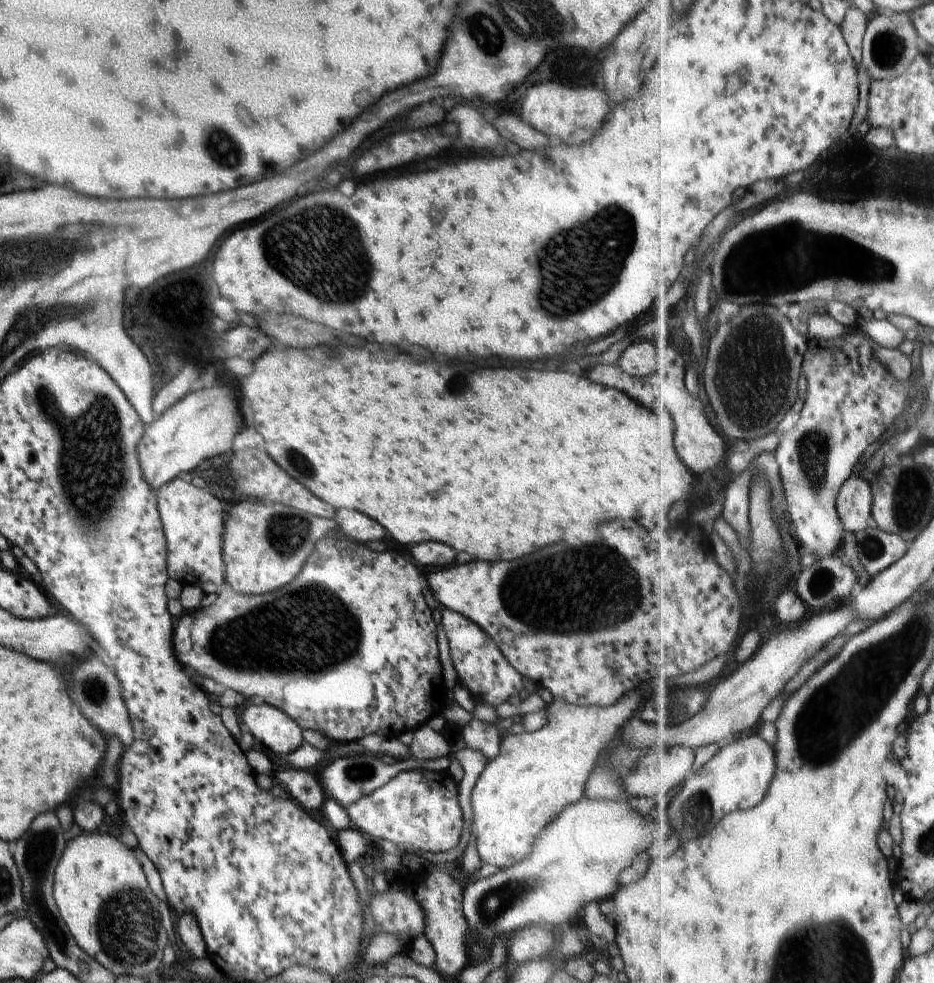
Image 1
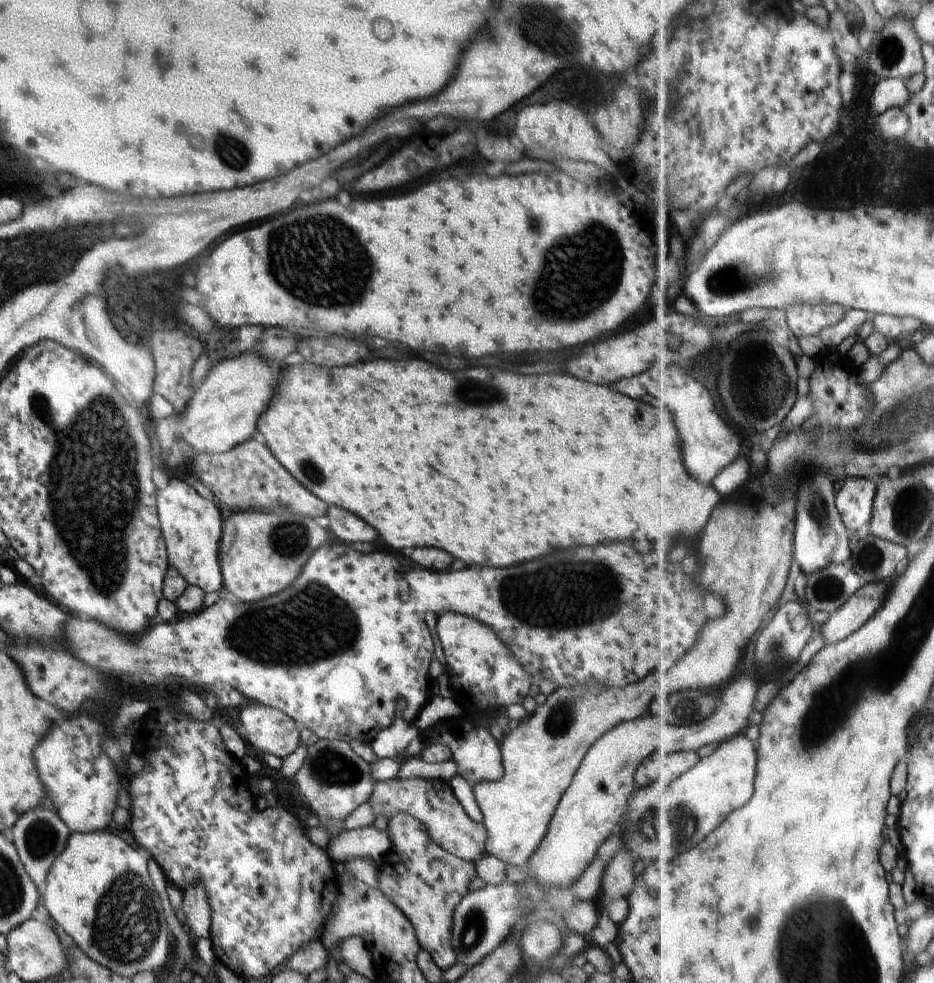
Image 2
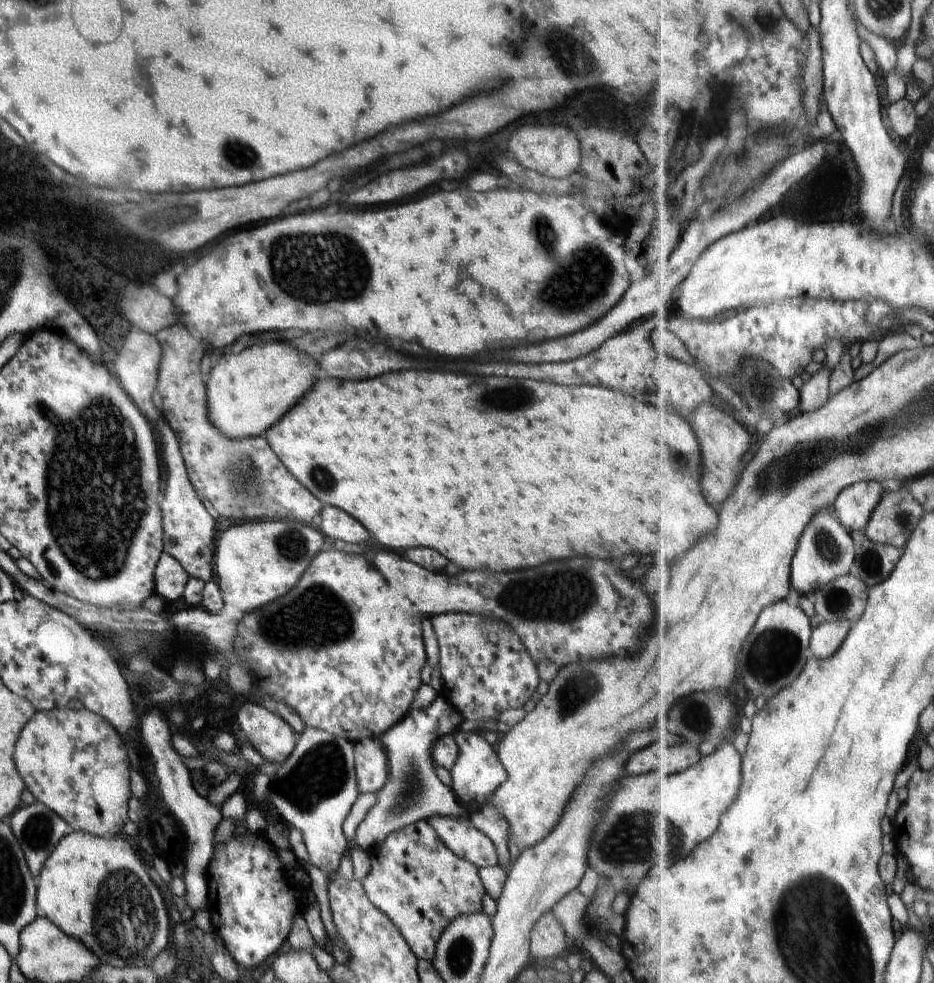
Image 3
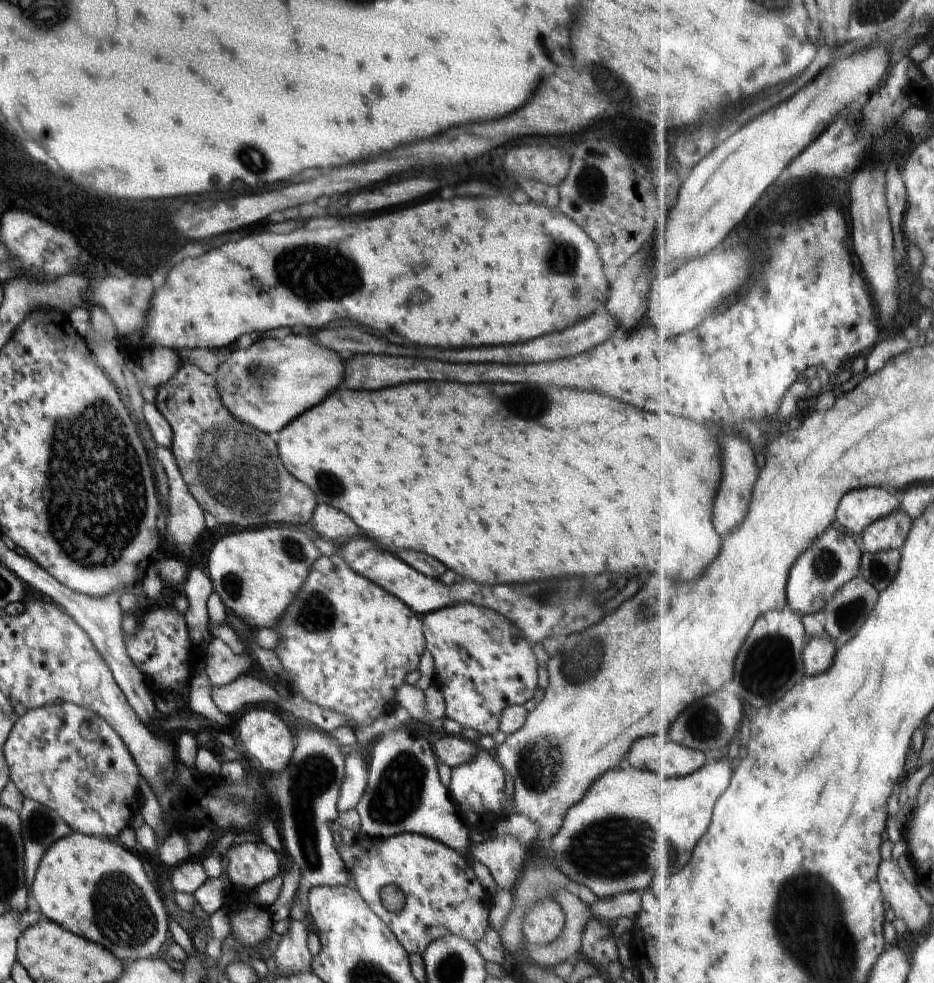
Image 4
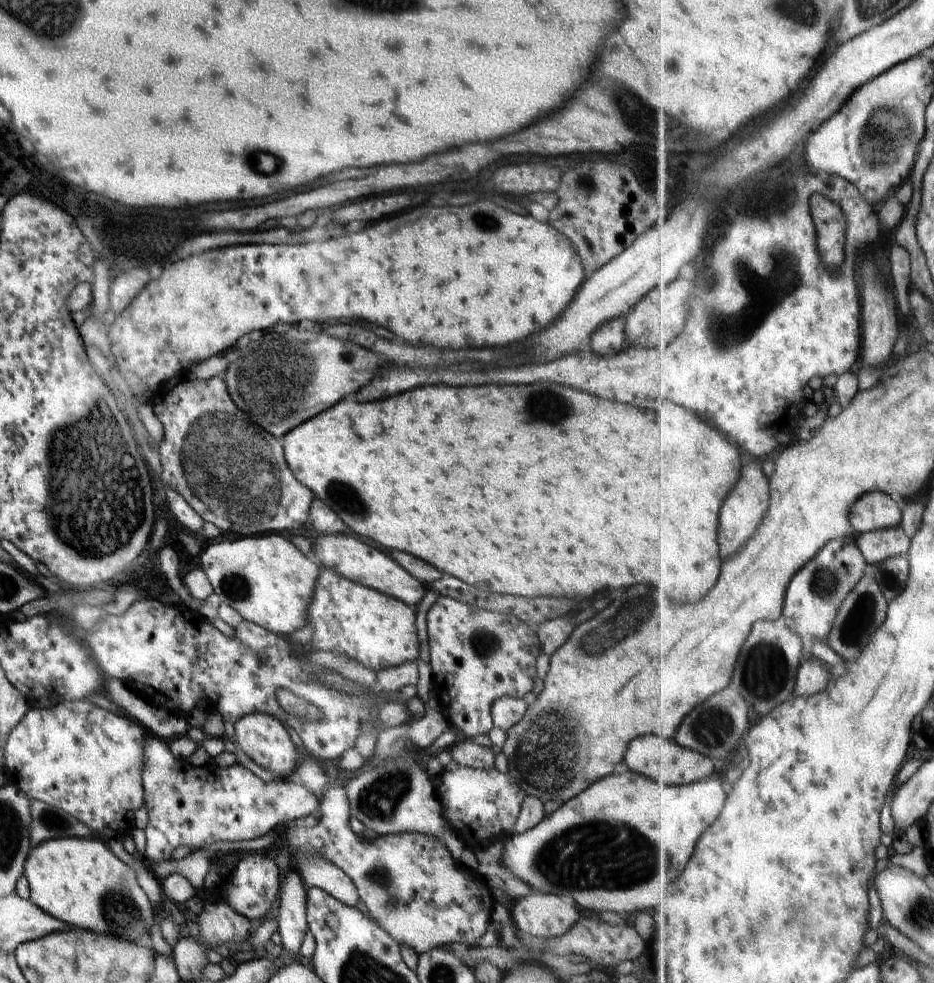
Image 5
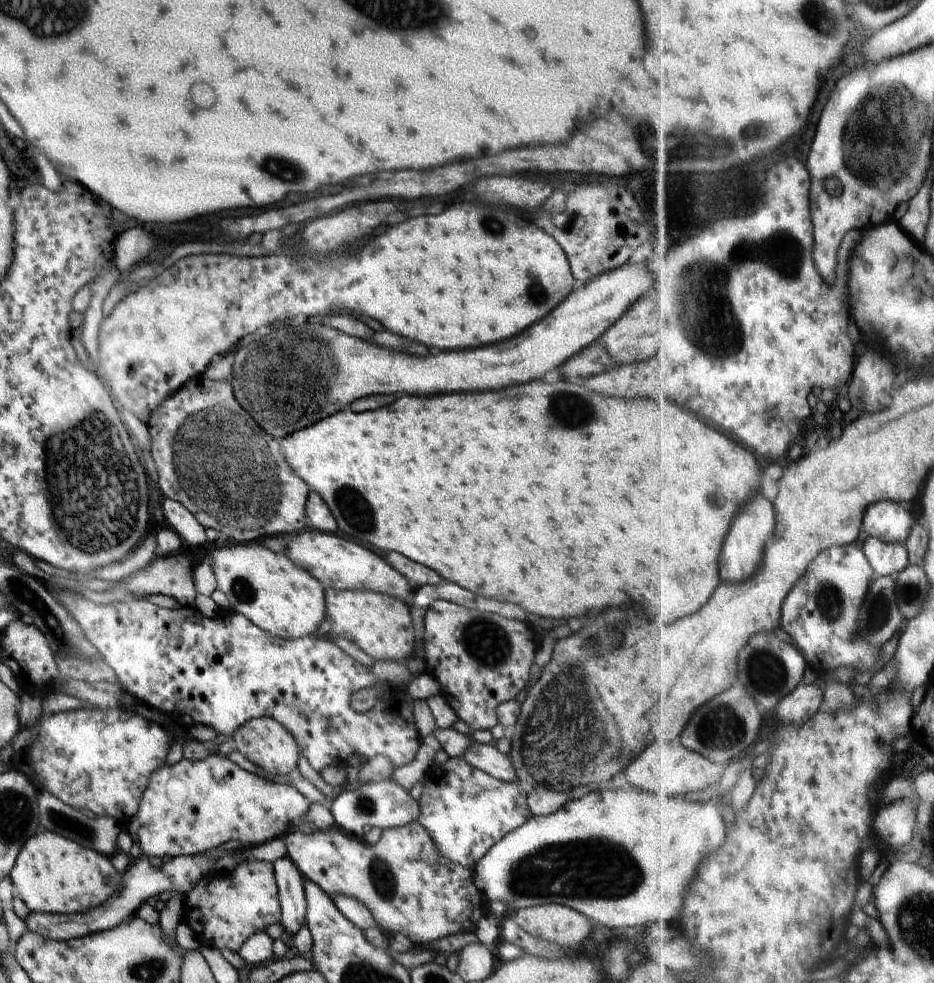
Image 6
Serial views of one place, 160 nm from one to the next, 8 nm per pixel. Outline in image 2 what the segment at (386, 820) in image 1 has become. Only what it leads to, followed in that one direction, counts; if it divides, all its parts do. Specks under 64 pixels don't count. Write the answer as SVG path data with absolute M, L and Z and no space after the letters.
M420 777L407 781L377 782L373 786L372 796L369 798L375 818L377 816L389 816L396 813L406 813L422 822L427 833L434 842L437 842L444 850L461 859L476 863L487 855L487 828L482 823L476 822L462 809L462 806L452 793L449 783L428 780Z

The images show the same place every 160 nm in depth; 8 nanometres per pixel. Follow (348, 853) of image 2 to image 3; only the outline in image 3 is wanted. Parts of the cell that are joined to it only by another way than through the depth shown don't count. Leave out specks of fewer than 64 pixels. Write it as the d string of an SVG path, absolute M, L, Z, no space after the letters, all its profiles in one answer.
M440 693L431 705L422 710L411 708L400 722L396 722L391 729L379 736L378 740L387 756L387 779L375 794L374 806L358 825L352 845L367 851L374 845L381 845L391 832L420 819L427 822L433 816L459 819L470 817L470 810L460 804L455 792L444 785L434 773L436 765L431 757L431 748L435 741L458 730L461 722L463 718L460 713Z

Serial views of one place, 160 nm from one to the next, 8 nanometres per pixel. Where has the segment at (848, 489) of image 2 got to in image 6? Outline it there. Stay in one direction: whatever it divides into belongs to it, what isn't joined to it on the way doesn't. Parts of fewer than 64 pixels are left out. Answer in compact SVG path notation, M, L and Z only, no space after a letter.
M878 502L869 506L864 529L886 542L906 545L913 533L914 516L898 502Z

